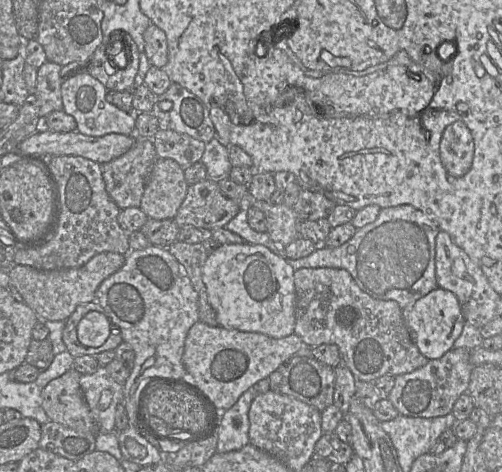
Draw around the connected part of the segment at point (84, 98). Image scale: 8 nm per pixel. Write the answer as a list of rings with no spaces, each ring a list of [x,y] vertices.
[[[81,73],[64,79],[61,84],[63,111],[71,115],[77,124],[77,131],[84,135],[100,137],[111,133],[135,135],[135,113],[124,112],[106,100],[108,90],[89,73]]]

